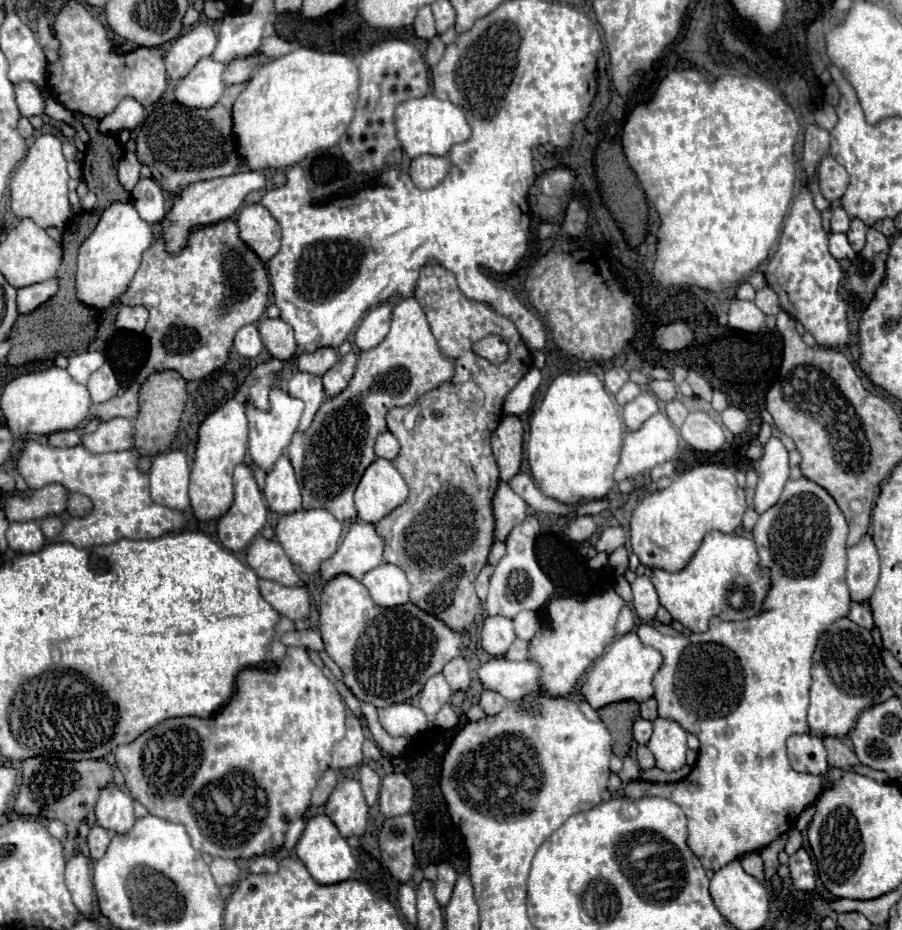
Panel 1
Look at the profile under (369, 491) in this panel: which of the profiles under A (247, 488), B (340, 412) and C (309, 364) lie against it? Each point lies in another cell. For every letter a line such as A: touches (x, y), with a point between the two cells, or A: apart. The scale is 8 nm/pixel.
A: apart
B: touches (356, 488)
C: apart

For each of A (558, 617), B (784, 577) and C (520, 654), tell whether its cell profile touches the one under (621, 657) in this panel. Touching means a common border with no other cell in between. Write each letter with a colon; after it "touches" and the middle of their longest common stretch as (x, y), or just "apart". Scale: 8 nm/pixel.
A: touches (594, 663)
B: touches (661, 656)
C: apart

